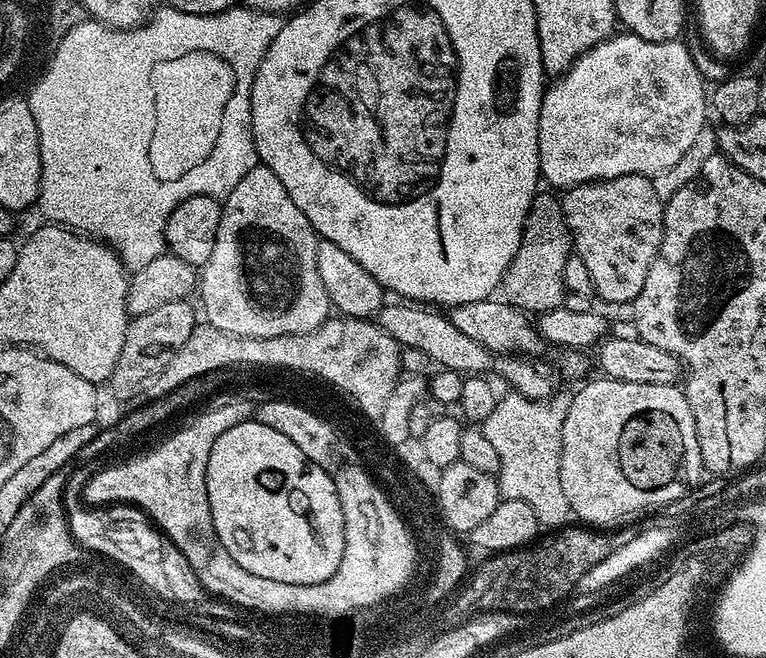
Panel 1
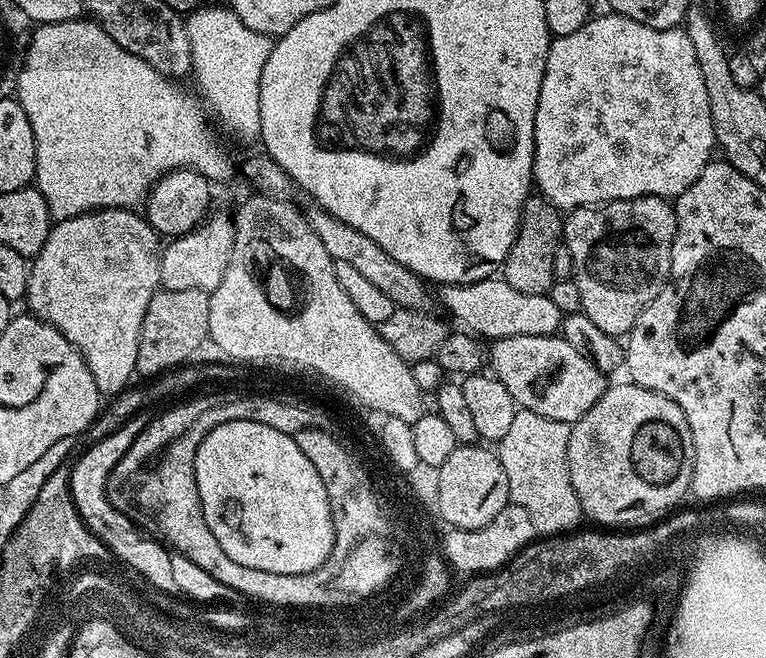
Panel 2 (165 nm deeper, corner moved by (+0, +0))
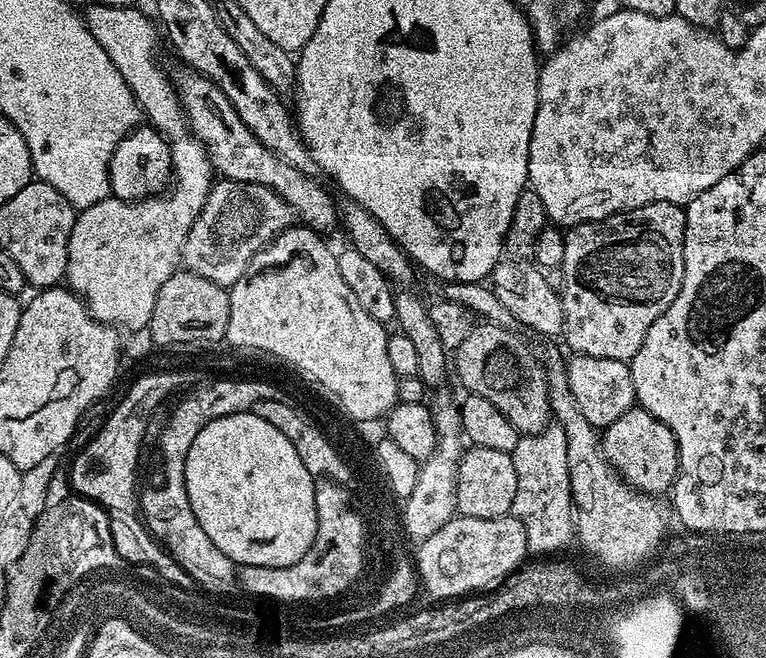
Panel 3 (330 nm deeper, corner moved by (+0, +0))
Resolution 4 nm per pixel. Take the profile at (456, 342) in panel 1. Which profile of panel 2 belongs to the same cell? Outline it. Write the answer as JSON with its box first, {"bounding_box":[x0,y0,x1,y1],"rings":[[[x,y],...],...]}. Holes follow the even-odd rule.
{"bounding_box":[490,334,606,426],"rings":[[[560,334],[491,341],[490,372],[502,382],[502,386],[506,386],[506,390],[510,390],[510,398],[514,398],[517,409],[542,414],[542,418],[554,418],[554,422],[569,426],[582,418],[598,398],[602,398],[606,387],[605,373]]]}

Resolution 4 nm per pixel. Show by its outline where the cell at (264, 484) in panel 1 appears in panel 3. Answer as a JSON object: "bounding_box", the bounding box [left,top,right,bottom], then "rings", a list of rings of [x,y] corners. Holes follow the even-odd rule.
{"bounding_box":[186,411,316,567],"rings":[[[252,411],[210,422],[194,438],[190,454],[186,454],[186,494],[190,494],[194,518],[198,518],[210,542],[236,566],[286,567],[298,562],[310,550],[316,528],[316,483],[282,430],[270,426],[266,418],[258,418]]]}

